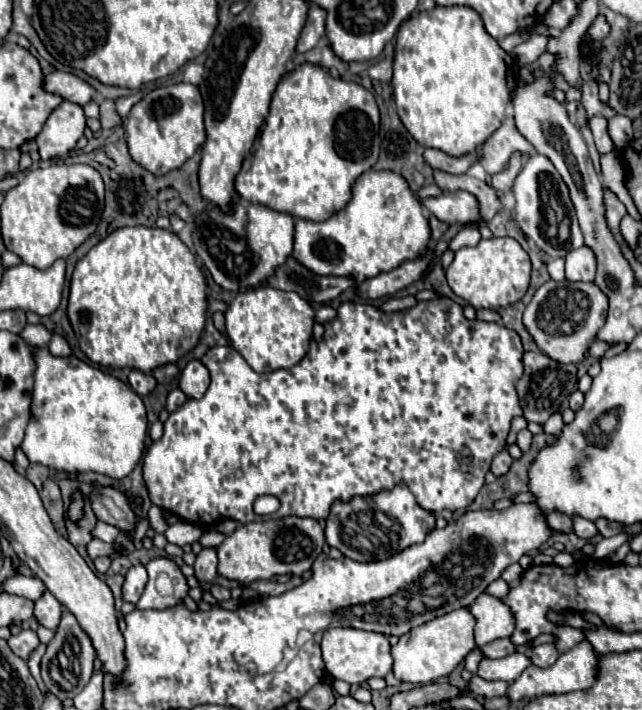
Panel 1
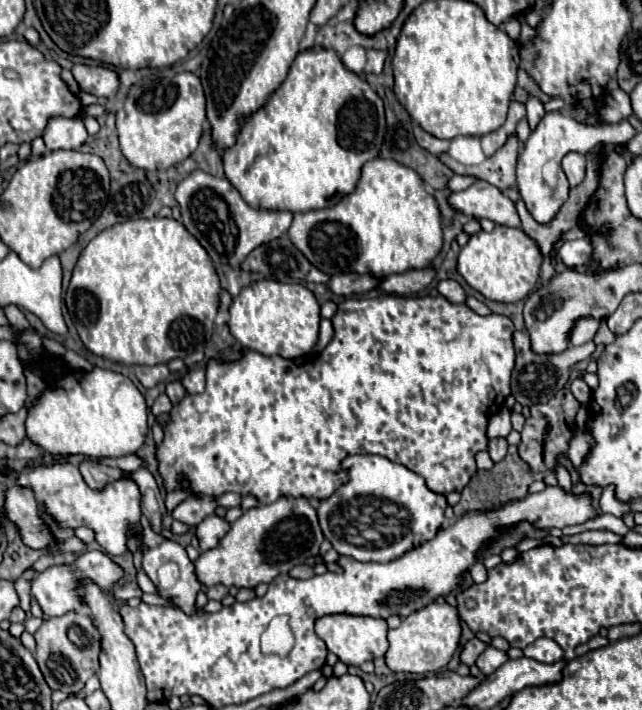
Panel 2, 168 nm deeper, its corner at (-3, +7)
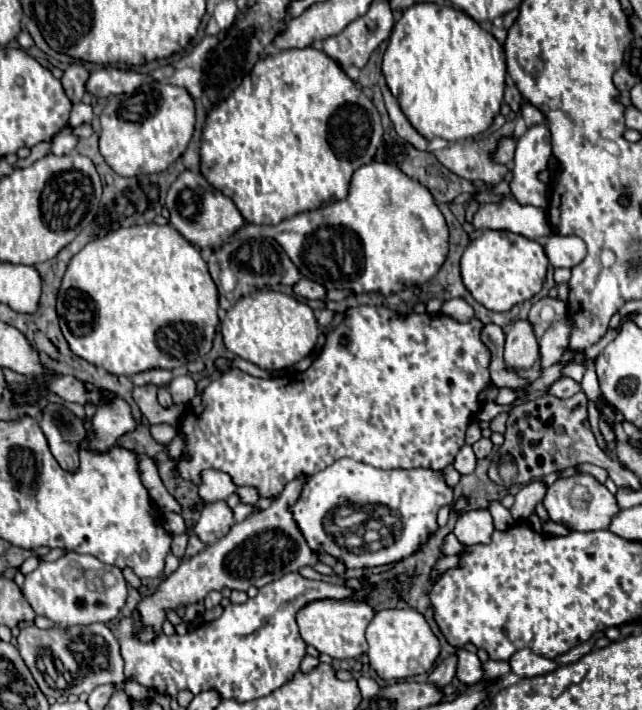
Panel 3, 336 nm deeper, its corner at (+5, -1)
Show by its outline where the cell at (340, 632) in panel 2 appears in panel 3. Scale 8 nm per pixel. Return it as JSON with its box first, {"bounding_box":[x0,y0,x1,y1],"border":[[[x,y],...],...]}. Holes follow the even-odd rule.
{"bounding_box":[296,599,376,659],"border":[[[324,599],[324,601],[308,603],[304,609],[300,609],[296,615],[296,621],[300,627],[302,639],[308,645],[316,647],[320,653],[326,653],[332,659],[358,659],[368,651],[364,633],[368,623],[374,619],[374,615],[376,611],[366,603]]]}

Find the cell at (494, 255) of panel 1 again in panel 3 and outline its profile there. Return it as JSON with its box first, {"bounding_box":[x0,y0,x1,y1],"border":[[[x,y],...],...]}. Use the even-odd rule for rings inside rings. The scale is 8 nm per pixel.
{"bounding_box":[460,231,548,311],"border":[[[484,231],[470,241],[460,259],[460,275],[472,297],[490,311],[510,311],[514,305],[534,297],[546,277],[548,257],[538,241],[510,231]]]}

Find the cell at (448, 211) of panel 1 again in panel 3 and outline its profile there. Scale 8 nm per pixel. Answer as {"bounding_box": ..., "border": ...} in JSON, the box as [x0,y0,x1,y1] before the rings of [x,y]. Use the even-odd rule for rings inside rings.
{"bounding_box":[474,197,550,241],"border":[[[512,197],[504,199],[502,203],[480,205],[474,215],[474,227],[510,231],[532,241],[540,241],[550,233],[548,213],[544,209],[532,205],[522,207]]]}

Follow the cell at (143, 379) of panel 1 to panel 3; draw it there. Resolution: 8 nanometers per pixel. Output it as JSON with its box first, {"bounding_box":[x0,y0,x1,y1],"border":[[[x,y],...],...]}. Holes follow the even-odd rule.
{"bounding_box":[132,369,172,387],"border":[[[148,369],[148,371],[142,371],[132,377],[132,383],[136,387],[150,385],[150,383],[162,387],[162,385],[168,385],[170,381],[172,381],[172,371],[168,371],[168,369]]]}

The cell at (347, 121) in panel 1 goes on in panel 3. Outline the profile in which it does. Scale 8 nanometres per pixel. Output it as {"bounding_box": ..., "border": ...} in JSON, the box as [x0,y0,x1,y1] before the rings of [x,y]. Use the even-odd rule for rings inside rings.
{"bounding_box":[200,47,382,225],"border":[[[306,47],[306,49],[288,49],[288,51],[278,51],[278,53],[272,53],[264,59],[260,59],[252,73],[248,77],[242,79],[240,87],[226,99],[222,101],[218,107],[212,109],[212,113],[206,117],[206,127],[202,131],[202,161],[200,161],[200,169],[202,169],[202,175],[208,179],[208,183],[212,183],[214,189],[218,189],[220,193],[228,195],[238,211],[242,213],[242,217],[248,221],[248,223],[254,223],[254,225],[276,225],[288,217],[294,217],[298,213],[304,213],[304,211],[312,211],[312,209],[318,209],[326,203],[332,203],[332,201],[340,201],[340,199],[346,199],[348,195],[348,185],[350,185],[350,177],[352,173],[374,159],[374,153],[378,149],[382,141],[382,121],[380,121],[380,113],[376,111],[374,103],[364,95],[362,89],[356,87],[356,83],[342,71],[342,67],[338,65],[338,61],[334,61],[332,57],[324,55],[322,51],[314,49],[314,47]]]}

